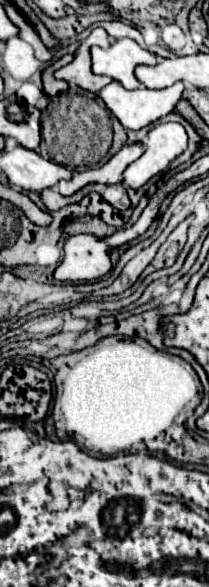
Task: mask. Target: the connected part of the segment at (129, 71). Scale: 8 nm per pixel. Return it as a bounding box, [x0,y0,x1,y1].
[93,39,157,89]

